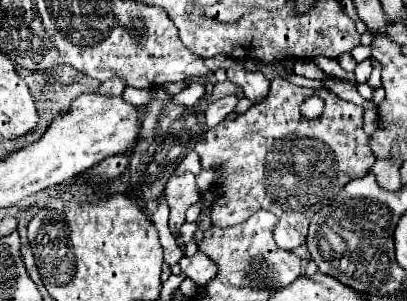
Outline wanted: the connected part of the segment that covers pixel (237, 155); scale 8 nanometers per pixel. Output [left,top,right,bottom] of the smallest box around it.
[194,77,376,251]

